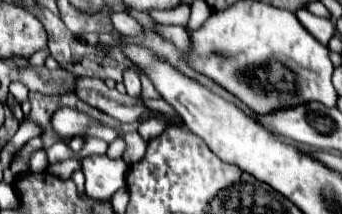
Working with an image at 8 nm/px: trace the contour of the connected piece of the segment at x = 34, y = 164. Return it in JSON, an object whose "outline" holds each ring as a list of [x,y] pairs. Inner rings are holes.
{"outline":[[[36,150],[30,158],[30,170],[32,172],[44,172],[46,170],[46,164],[48,164],[48,156],[46,156],[46,150]]]}

